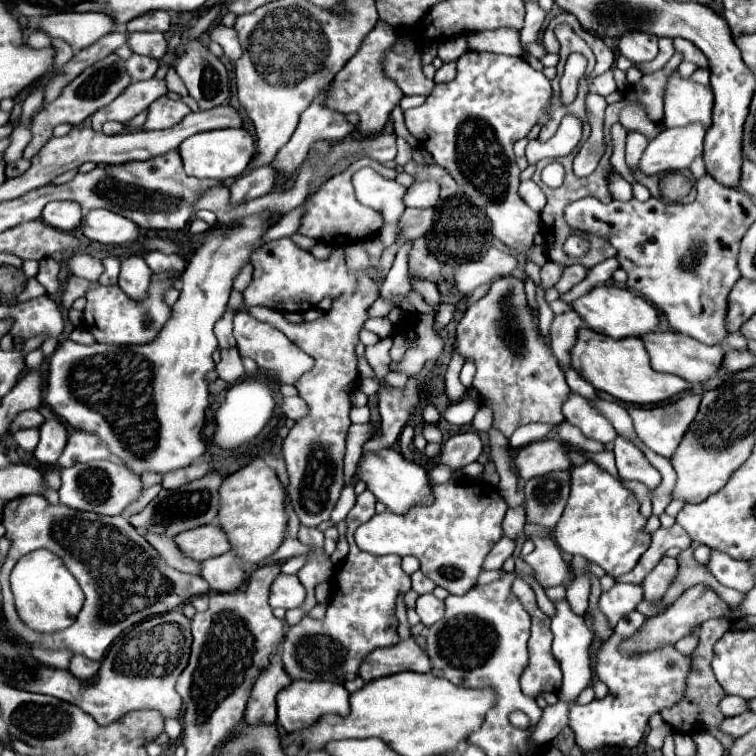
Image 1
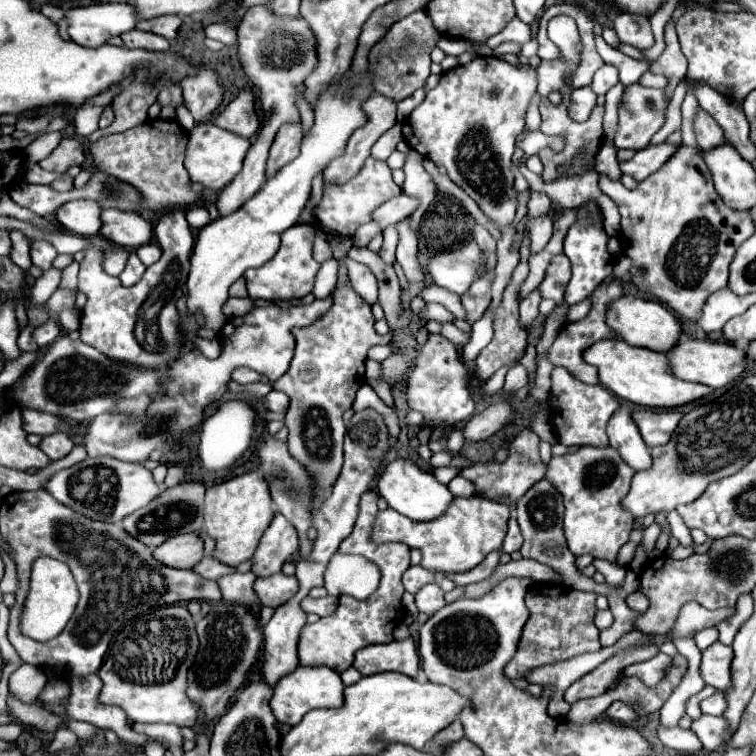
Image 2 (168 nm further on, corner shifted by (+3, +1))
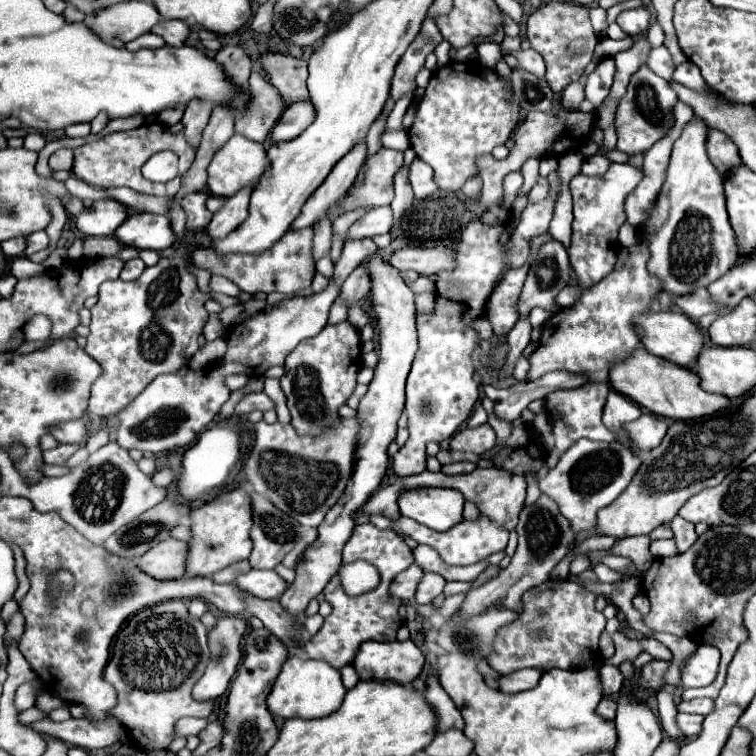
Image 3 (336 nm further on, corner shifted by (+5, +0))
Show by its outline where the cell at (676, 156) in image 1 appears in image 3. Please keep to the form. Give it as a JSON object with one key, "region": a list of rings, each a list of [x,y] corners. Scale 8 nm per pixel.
{"region":[[[611,164],[611,168],[605,172],[603,178],[589,178],[583,174],[577,174],[569,188],[573,196],[573,236],[571,236],[571,246],[569,246],[569,260],[577,276],[575,286],[565,286],[561,294],[557,296],[559,306],[573,306],[577,298],[581,296],[581,290],[591,288],[597,284],[601,278],[605,278],[615,262],[617,262],[617,232],[619,226],[627,220],[623,212],[623,202],[625,196],[645,178],[641,168],[635,168],[631,164]]]}

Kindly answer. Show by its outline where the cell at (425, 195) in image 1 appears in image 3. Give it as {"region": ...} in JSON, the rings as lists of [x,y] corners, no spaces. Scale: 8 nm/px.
{"region":[[[389,206],[371,208],[357,222],[351,224],[345,238],[347,240],[349,238],[373,238],[377,234],[387,234],[387,230],[391,228],[391,222],[393,222],[393,218],[391,218]]]}

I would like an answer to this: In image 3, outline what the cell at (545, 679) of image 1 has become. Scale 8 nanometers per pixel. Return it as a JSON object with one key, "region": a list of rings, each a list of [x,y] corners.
{"region":[[[547,580],[523,594],[523,614],[515,624],[499,630],[489,664],[499,674],[511,674],[521,668],[581,668],[599,654],[599,634],[605,628],[603,612],[595,610],[595,594],[573,580]]]}

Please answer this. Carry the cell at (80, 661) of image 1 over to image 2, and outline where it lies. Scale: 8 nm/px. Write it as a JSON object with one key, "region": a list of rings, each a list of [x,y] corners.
{"region":[[[97,675],[69,677],[69,685],[71,685],[71,695],[69,695],[67,713],[73,719],[93,723],[95,727],[101,729],[113,729],[127,743],[145,745],[147,741],[155,741],[127,727],[127,717],[119,707],[105,707],[97,701],[101,691],[101,679]]]}

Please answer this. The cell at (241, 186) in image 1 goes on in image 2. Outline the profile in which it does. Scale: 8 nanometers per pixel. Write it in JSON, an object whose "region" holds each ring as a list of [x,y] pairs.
{"region":[[[301,121],[287,123],[279,129],[279,133],[275,135],[275,141],[271,145],[271,153],[269,153],[269,161],[267,161],[267,177],[275,175],[281,165],[287,165],[291,159],[297,157],[301,139],[303,139]]]}

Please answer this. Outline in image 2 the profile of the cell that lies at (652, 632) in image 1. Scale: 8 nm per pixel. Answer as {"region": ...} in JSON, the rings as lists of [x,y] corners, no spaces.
{"region":[[[645,645],[639,649],[631,649],[625,653],[619,653],[615,657],[611,657],[609,661],[605,661],[603,665],[599,665],[597,669],[593,669],[591,673],[587,673],[585,677],[581,677],[579,681],[575,681],[567,691],[565,691],[565,701],[567,703],[575,703],[579,699],[587,699],[587,697],[597,697],[601,693],[605,693],[607,689],[611,689],[611,685],[619,679],[621,671],[637,661],[647,661],[649,657],[655,657],[659,653],[659,647],[655,645]]]}

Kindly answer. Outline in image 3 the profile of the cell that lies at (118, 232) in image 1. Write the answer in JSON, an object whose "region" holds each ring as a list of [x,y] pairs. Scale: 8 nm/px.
{"region":[[[135,212],[125,218],[125,222],[113,234],[123,246],[133,246],[137,250],[165,250],[175,242],[175,234],[169,226],[167,216]]]}

